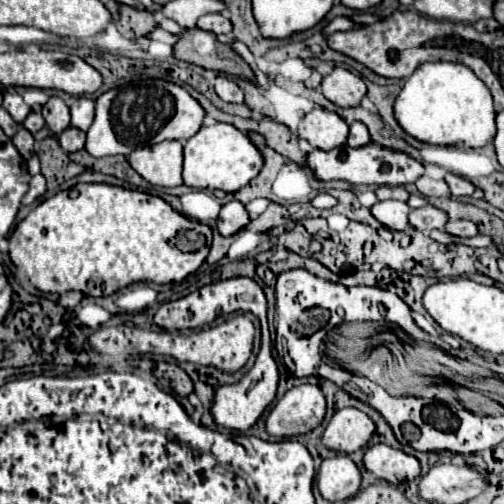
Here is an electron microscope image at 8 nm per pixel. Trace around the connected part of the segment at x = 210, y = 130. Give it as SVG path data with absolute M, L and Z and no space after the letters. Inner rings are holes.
M216 122L214 126L202 126L184 146L184 184L190 188L206 188L206 190L222 190L222 192L236 192L246 186L262 168L262 154L252 146L250 138L242 134L238 128L230 124Z

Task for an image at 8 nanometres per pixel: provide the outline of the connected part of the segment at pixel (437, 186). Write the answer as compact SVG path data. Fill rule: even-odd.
M422 176L420 180L416 180L416 188L424 196L450 196L448 184L444 180L432 180L428 176Z

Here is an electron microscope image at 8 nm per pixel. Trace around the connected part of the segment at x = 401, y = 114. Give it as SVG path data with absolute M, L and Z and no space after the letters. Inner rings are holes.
M426 62L404 84L394 102L398 124L420 142L426 144L462 144L482 148L496 136L496 112L492 94L486 84L464 64Z

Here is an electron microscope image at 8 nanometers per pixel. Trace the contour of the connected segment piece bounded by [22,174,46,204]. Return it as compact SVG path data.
M36 174L36 176L32 176L32 180L30 180L30 190L28 190L28 194L22 198L22 202L24 202L24 204L32 204L36 198L44 196L44 192L46 192L46 180L44 180L42 174Z

